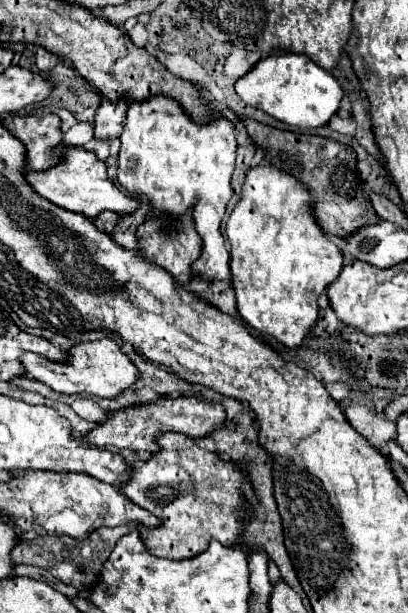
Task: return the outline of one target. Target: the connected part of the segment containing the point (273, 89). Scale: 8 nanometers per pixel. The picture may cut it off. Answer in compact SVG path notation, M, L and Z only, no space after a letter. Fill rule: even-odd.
M284 53L260 59L252 71L236 81L236 93L242 101L294 127L320 127L330 121L342 101L340 83L304 53Z

